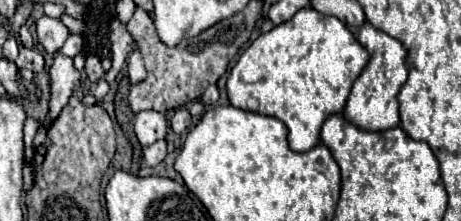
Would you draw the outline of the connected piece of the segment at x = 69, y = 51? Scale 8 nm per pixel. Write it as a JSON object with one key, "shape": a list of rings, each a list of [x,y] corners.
{"shape":[[[68,36],[68,40],[64,42],[64,46],[62,46],[62,52],[66,54],[66,56],[70,56],[70,58],[74,58],[76,54],[80,54],[80,50],[82,50],[82,36]]]}

